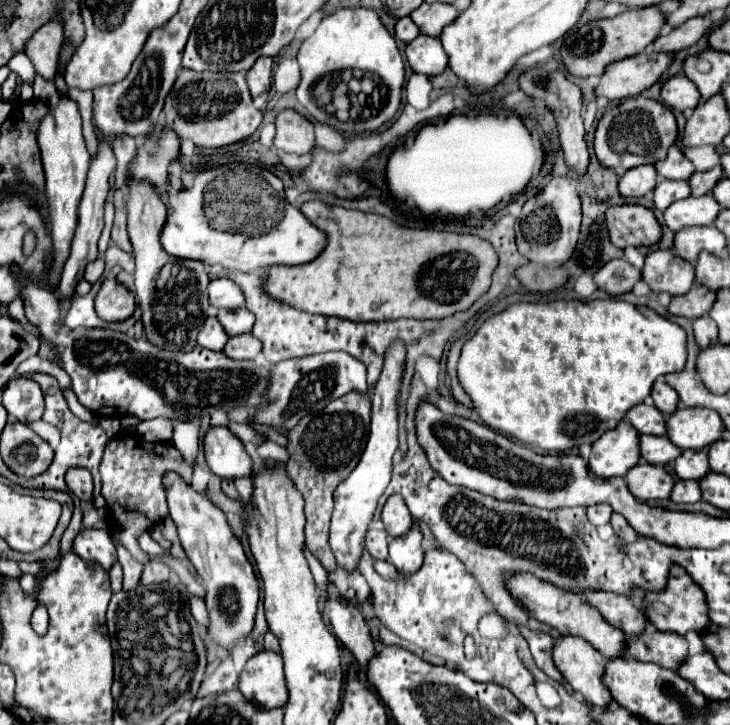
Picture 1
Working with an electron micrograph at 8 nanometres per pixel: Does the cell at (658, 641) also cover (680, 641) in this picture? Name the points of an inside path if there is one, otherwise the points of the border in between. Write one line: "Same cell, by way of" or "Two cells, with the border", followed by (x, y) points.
Same cell, by way of (669, 639)

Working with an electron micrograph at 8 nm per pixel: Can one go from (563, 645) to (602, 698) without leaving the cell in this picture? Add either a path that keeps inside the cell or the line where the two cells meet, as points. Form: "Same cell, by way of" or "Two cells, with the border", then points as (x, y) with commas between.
Same cell, by way of (588, 686)

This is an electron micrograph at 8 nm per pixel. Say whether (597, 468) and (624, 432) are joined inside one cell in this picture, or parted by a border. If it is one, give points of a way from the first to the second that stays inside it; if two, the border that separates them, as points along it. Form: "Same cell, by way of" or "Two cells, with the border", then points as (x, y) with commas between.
Same cell, by way of (610, 454)

